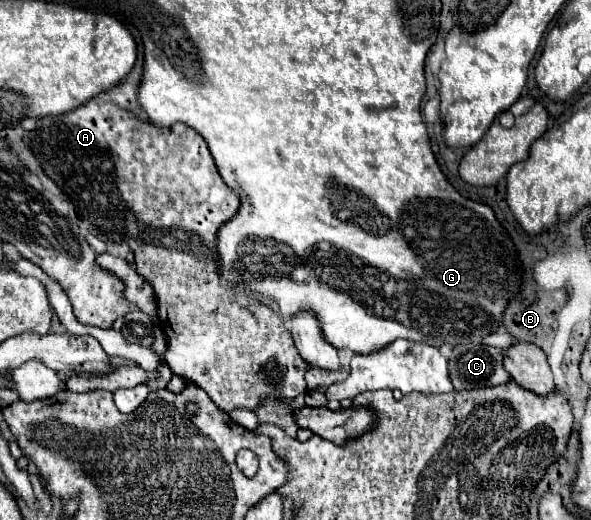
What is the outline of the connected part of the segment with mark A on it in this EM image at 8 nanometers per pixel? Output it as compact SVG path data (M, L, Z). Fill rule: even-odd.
M97 94L95 98L91 98L89 102L81 104L79 108L67 112L67 114L59 114L59 116L45 116L37 122L37 128L27 132L25 138L27 146L31 148L33 156L41 162L45 174L63 190L63 194L75 204L77 212L83 218L89 218L89 222L103 234L105 240L109 242L125 242L133 254L135 254L135 270L139 272L139 276L143 276L151 286L153 292L157 296L159 302L159 326L163 330L163 334L167 336L169 348L165 354L165 362L171 368L173 374L189 378L191 382L195 382L197 386L201 386L209 398L217 404L219 410L231 414L233 410L253 410L257 404L261 404L261 400L265 396L273 396L277 400L293 400L297 394L305 392L305 372L307 372L307 364L303 362L303 358L299 358L299 352L295 350L295 344L291 342L291 332L289 326L285 324L285 320L275 314L275 310L271 310L265 304L259 304L257 300L249 298L247 294L235 294L231 282L219 278L217 274L217 254L215 254L215 230L217 226L221 226L227 218L231 218L235 214L235 210L239 208L239 196L235 192L231 192L231 188L225 186L225 182L221 182L219 172L213 164L213 158L209 154L207 144L203 142L203 138L199 134L193 134L193 130L189 126L183 124L175 124L173 128L157 128L149 122L139 122L137 118L133 118L129 112L121 110L117 104L109 102L109 98L105 94Z

